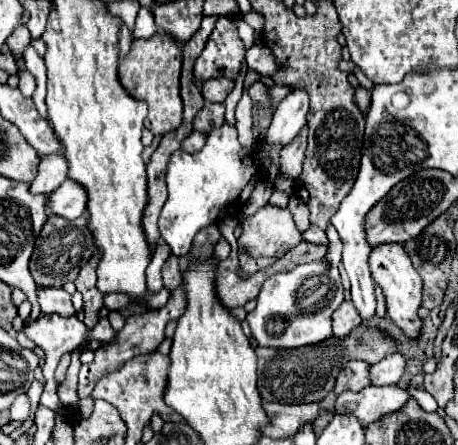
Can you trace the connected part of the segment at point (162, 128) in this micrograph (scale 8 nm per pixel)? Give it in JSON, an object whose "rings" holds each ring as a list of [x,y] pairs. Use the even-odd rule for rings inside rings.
{"rings":[[[156,34],[146,40],[134,40],[126,58],[118,64],[118,76],[124,88],[148,104],[144,126],[154,134],[166,134],[180,126],[182,98],[180,98],[180,66],[182,48],[170,34]]]}

